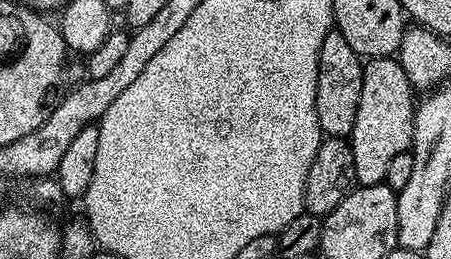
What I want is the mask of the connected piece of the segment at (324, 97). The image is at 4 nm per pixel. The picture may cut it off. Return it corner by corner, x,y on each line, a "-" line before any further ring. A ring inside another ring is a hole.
332,29
320,45
320,61
316,77
316,117
320,121
323,136
344,139
350,136
356,125
356,109
360,109
360,89
364,85
362,56
344,41
337,29

